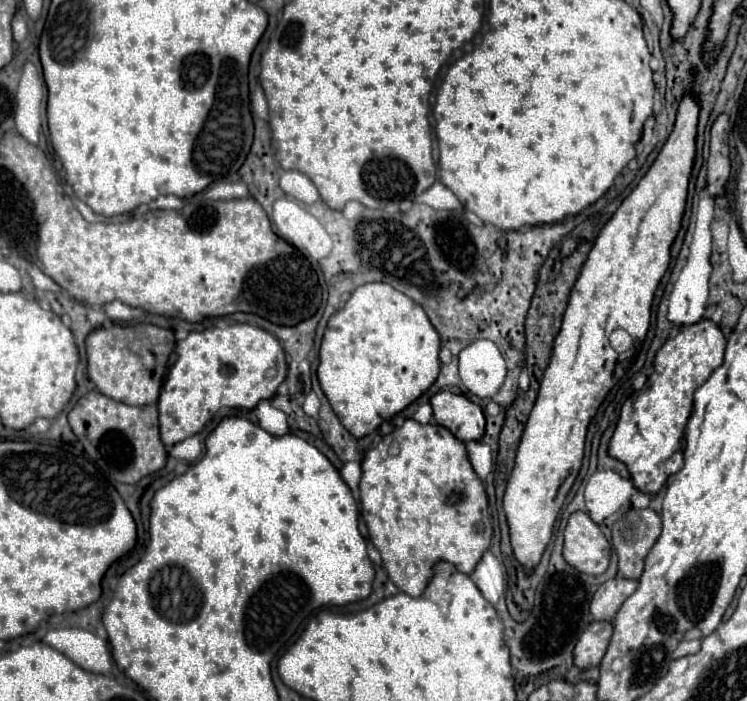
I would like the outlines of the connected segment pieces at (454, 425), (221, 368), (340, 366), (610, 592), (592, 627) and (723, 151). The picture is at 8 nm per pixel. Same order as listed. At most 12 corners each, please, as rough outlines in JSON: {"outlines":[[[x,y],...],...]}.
{"outlines":[[[437,392],[433,418],[461,442],[481,440],[485,414],[463,394]],[[265,330],[191,332],[159,395],[165,446],[223,408],[253,410],[287,376]],[[389,284],[329,318],[317,378],[363,438],[429,390],[439,334]],[[615,576],[591,602],[593,620],[611,620],[639,580]],[[591,622],[573,650],[579,668],[597,666],[613,624]],[[721,114],[711,128],[707,190],[725,194],[731,174],[727,126]]]}

